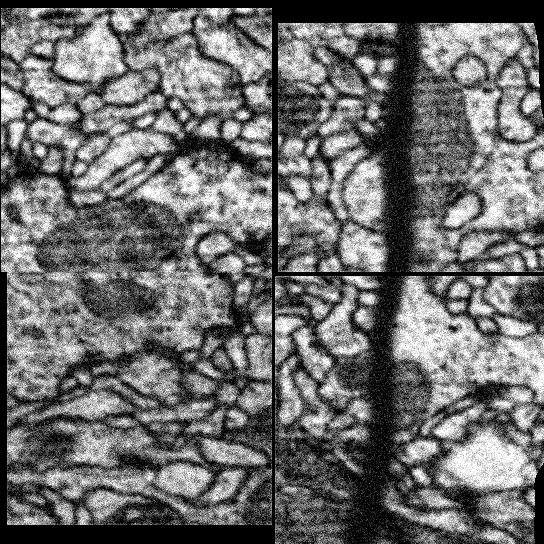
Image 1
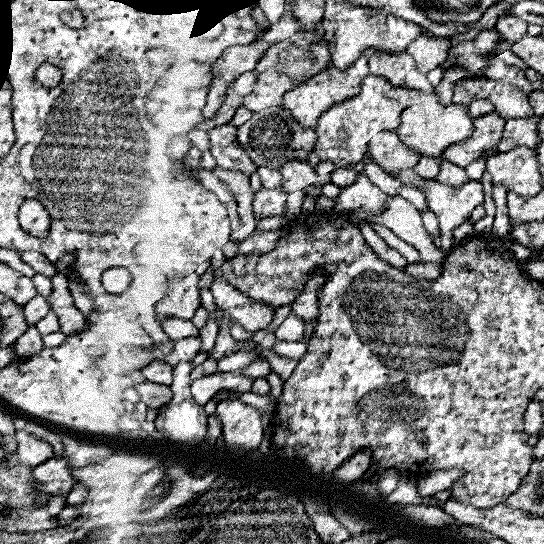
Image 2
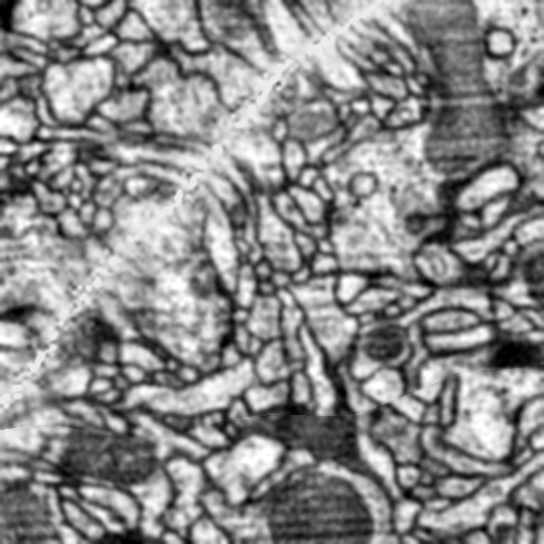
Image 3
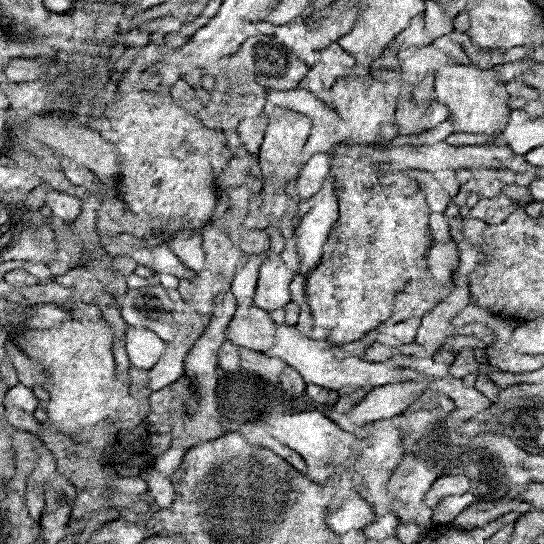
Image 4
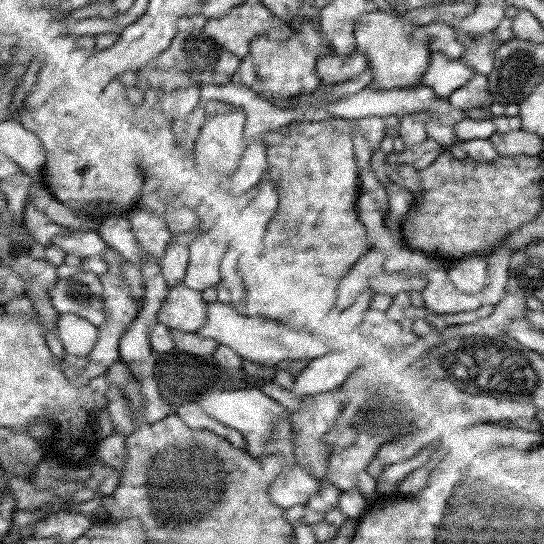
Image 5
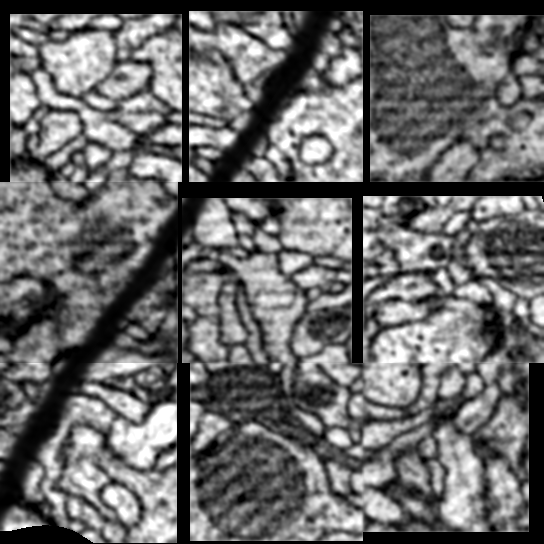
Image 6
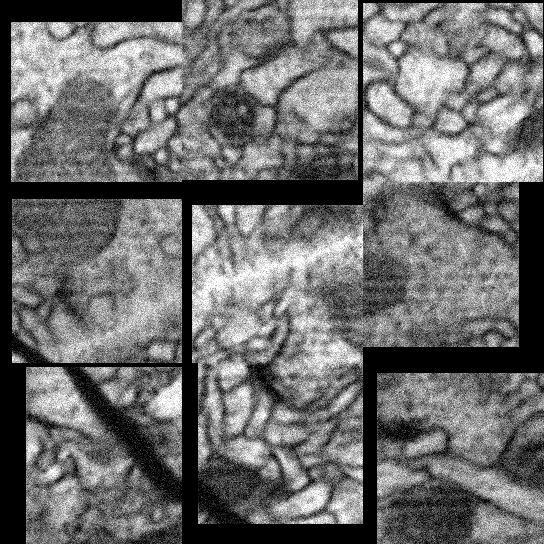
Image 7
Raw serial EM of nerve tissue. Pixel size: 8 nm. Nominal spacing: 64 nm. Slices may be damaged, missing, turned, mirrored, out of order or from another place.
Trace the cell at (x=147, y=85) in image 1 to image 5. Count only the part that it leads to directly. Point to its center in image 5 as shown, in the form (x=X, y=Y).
(x=332, y=71)

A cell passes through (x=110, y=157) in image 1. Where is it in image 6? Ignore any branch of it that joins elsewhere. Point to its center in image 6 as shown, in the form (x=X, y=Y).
(x=96, y=156)

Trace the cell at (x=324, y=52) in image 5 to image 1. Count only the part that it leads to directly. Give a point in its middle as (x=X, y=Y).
(x=211, y=89)

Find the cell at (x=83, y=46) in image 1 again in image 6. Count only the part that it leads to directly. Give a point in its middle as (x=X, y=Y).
(x=76, y=65)

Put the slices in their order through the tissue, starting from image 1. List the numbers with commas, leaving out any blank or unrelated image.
1, 2, 7, 6, 3, 4, 5

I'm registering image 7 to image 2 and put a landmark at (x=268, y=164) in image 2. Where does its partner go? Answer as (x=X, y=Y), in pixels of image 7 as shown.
(x=229, y=141)

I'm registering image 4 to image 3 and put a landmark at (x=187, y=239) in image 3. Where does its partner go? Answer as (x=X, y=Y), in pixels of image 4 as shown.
(x=352, y=217)

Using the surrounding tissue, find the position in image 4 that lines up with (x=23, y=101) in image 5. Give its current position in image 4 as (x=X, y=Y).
(x=103, y=110)

